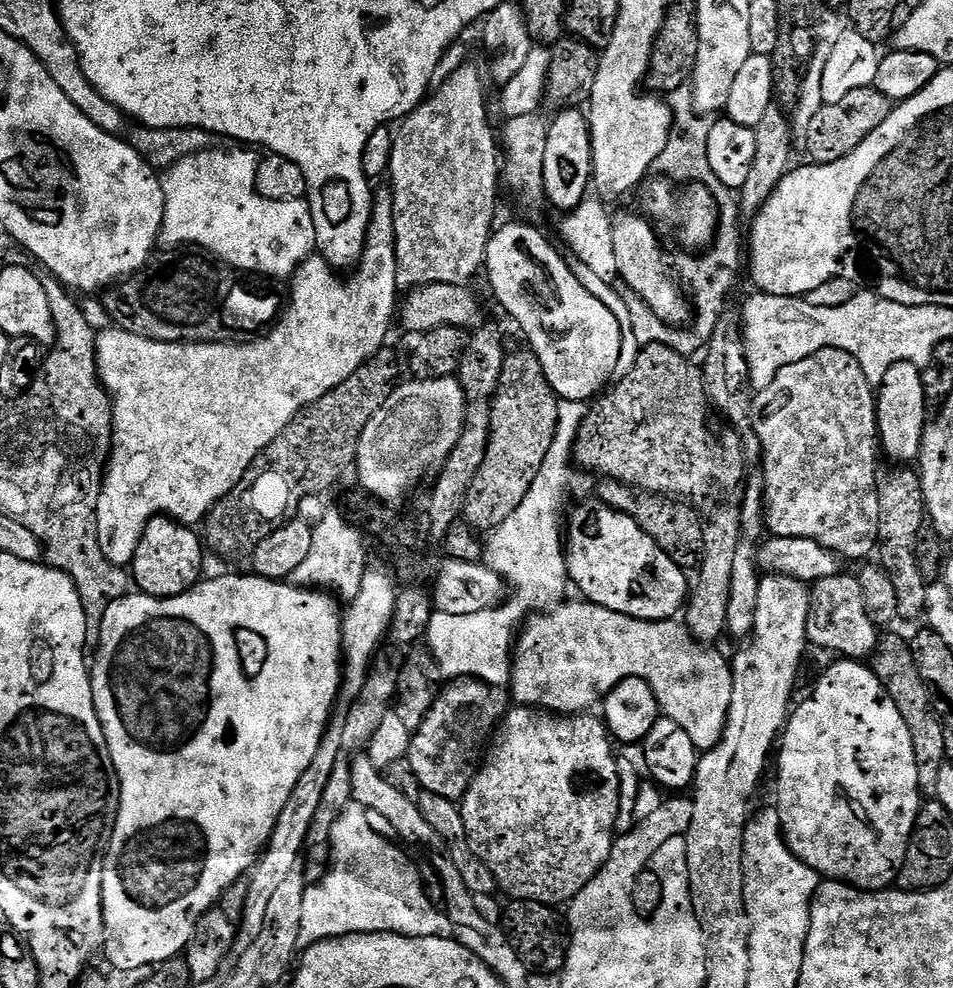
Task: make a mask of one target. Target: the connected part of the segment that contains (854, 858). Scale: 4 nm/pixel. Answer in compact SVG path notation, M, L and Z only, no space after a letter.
M840 658L837 659L837 661L837 664L830 665L829 668L821 674L820 681L818 681L812 688L812 693L810 693L801 704L799 701L799 703L795 705L794 711L788 717L788 723L784 725L783 733L778 740L778 755L774 760L774 768L776 764L776 801L774 801L774 807L776 813L780 815L780 831L784 833L784 841L788 844L788 848L798 859L800 859L800 861L802 861L802 863L814 869L817 876L821 878L831 878L845 884L851 884L853 888L858 888L865 892L883 892L891 889L896 883L896 876L900 872L902 862L906 858L908 839L912 837L912 831L916 825L916 815L920 813L922 807L922 797L920 795L920 787L918 786L918 762L914 758L914 742L910 742L910 730L906 730L906 722L902 722L902 714L898 714L898 706L894 706L890 694L884 689L880 679L872 673L871 667L869 667L867 663L857 662L852 658Z

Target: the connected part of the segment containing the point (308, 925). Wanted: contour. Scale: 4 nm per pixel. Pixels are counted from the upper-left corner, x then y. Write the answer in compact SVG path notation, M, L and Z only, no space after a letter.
M351 803L341 812L332 827L330 845L330 863L322 879L311 883L304 889L302 902L302 930L298 930L298 942L301 949L310 949L315 944L335 940L341 936L353 934L391 934L418 938L447 937L452 923L439 907L432 905L430 897L424 893L424 884L420 881L420 872L408 861L404 852L399 852L392 844L387 844L372 829L370 813L362 806Z

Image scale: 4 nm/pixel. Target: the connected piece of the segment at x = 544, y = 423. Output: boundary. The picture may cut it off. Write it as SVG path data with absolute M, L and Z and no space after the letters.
M530 351L509 353L491 408L491 428L485 457L466 494L463 519L480 534L491 534L522 504L557 432L560 400Z

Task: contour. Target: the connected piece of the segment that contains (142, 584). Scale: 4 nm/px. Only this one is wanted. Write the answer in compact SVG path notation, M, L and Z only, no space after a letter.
M157 518L149 521L140 539L136 556L130 565L130 576L145 596L157 596L159 600L168 600L180 596L196 587L200 576L200 563L204 560L205 549L201 537L195 536L191 527L171 518Z

